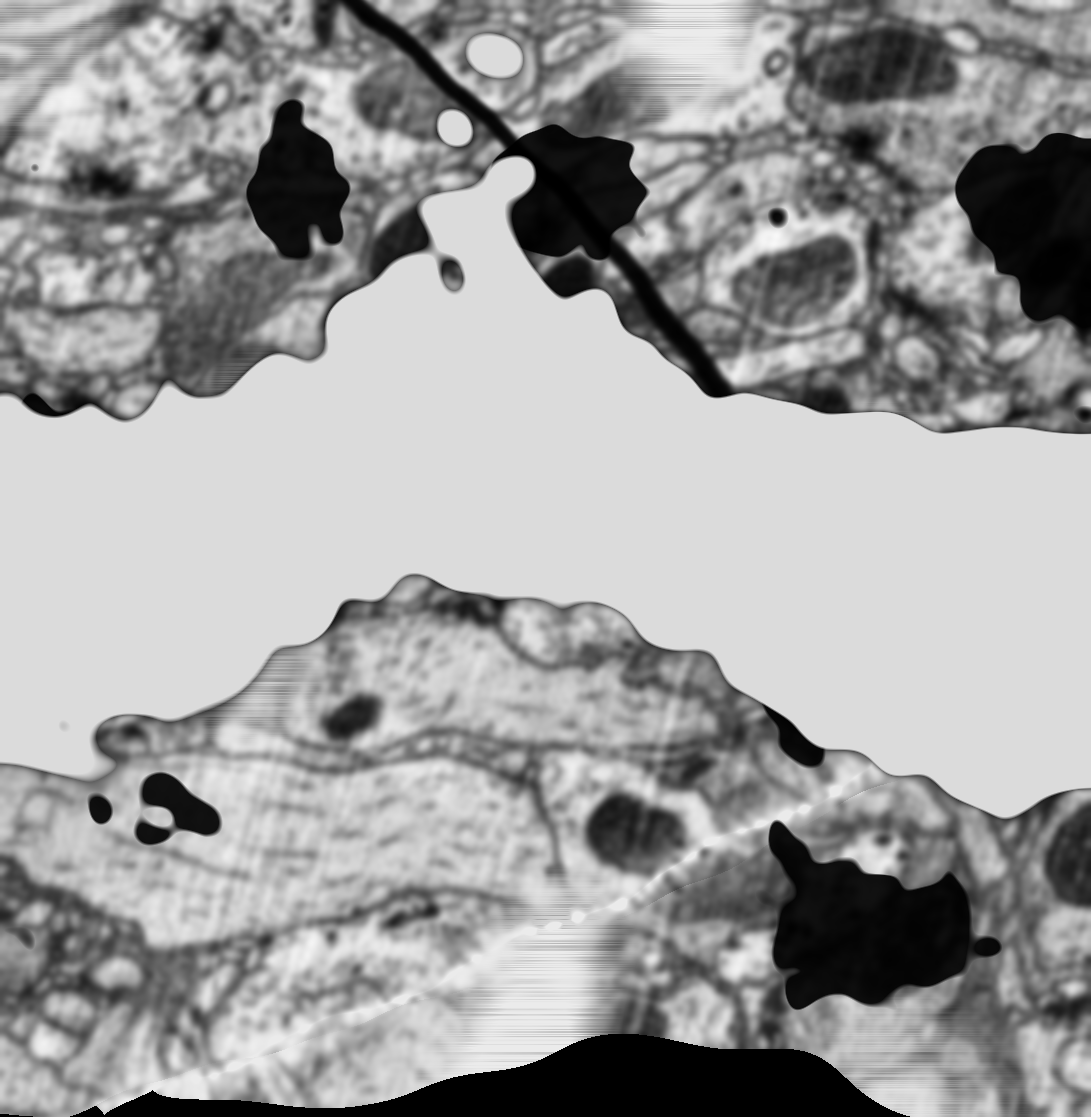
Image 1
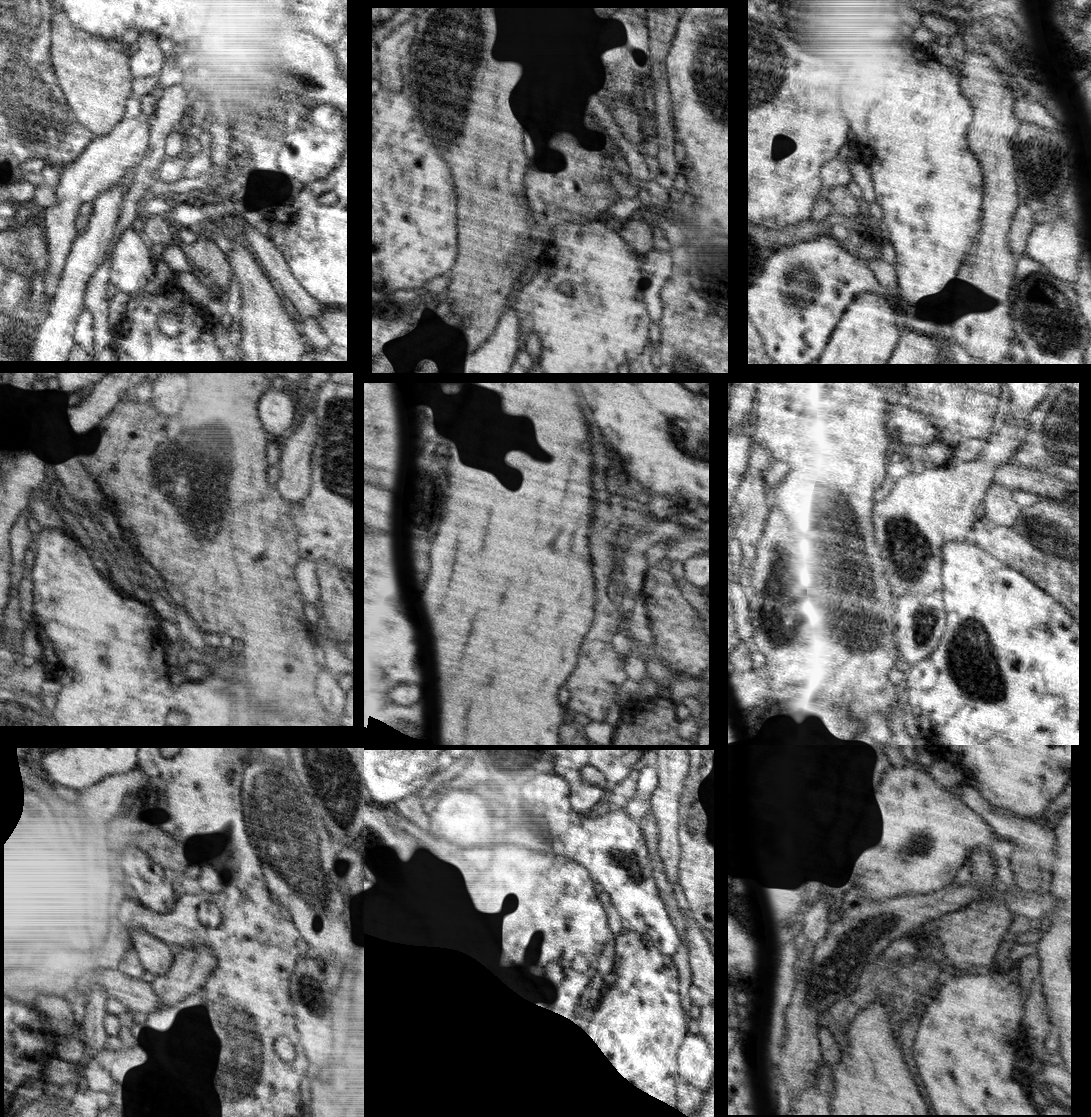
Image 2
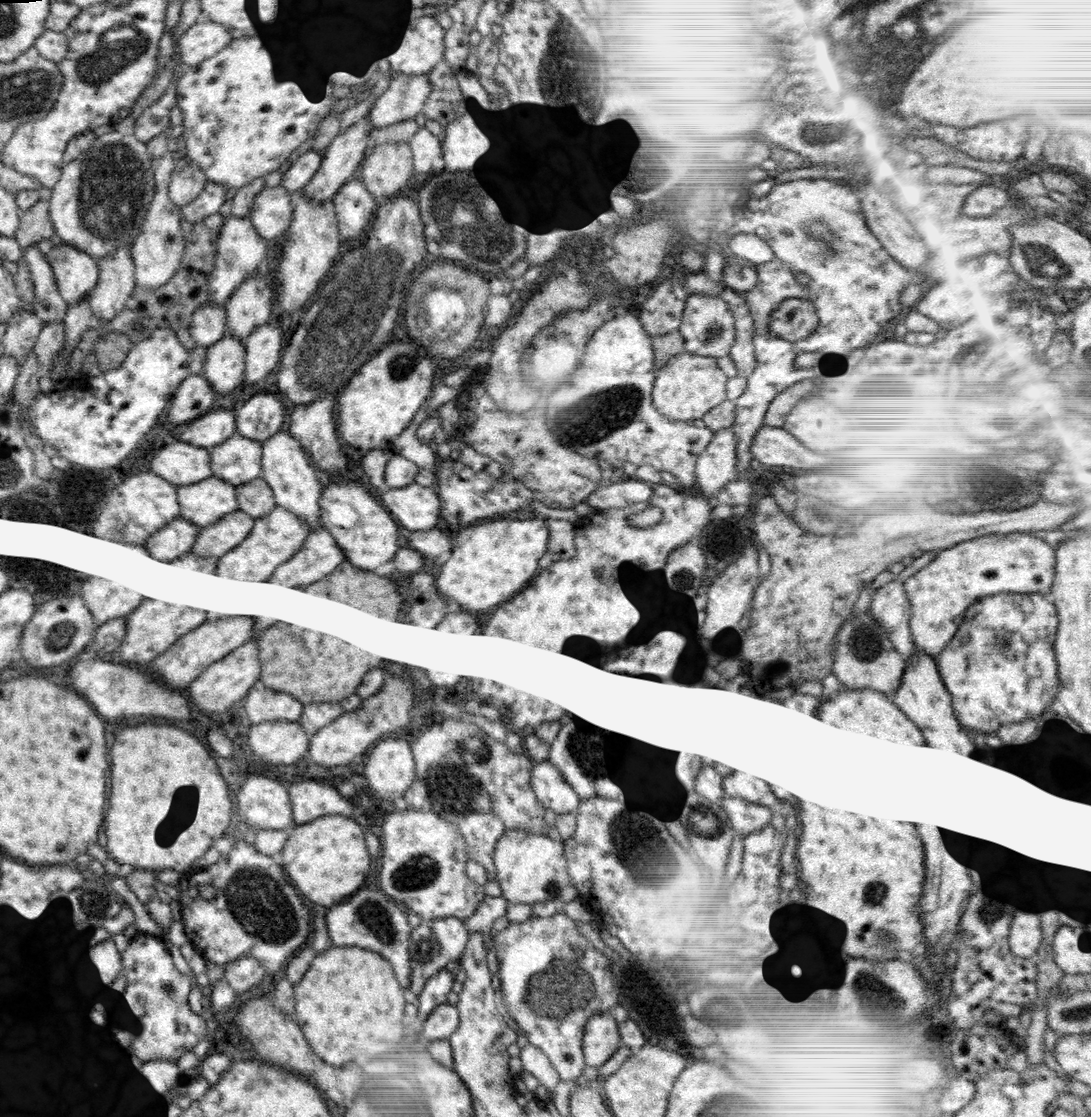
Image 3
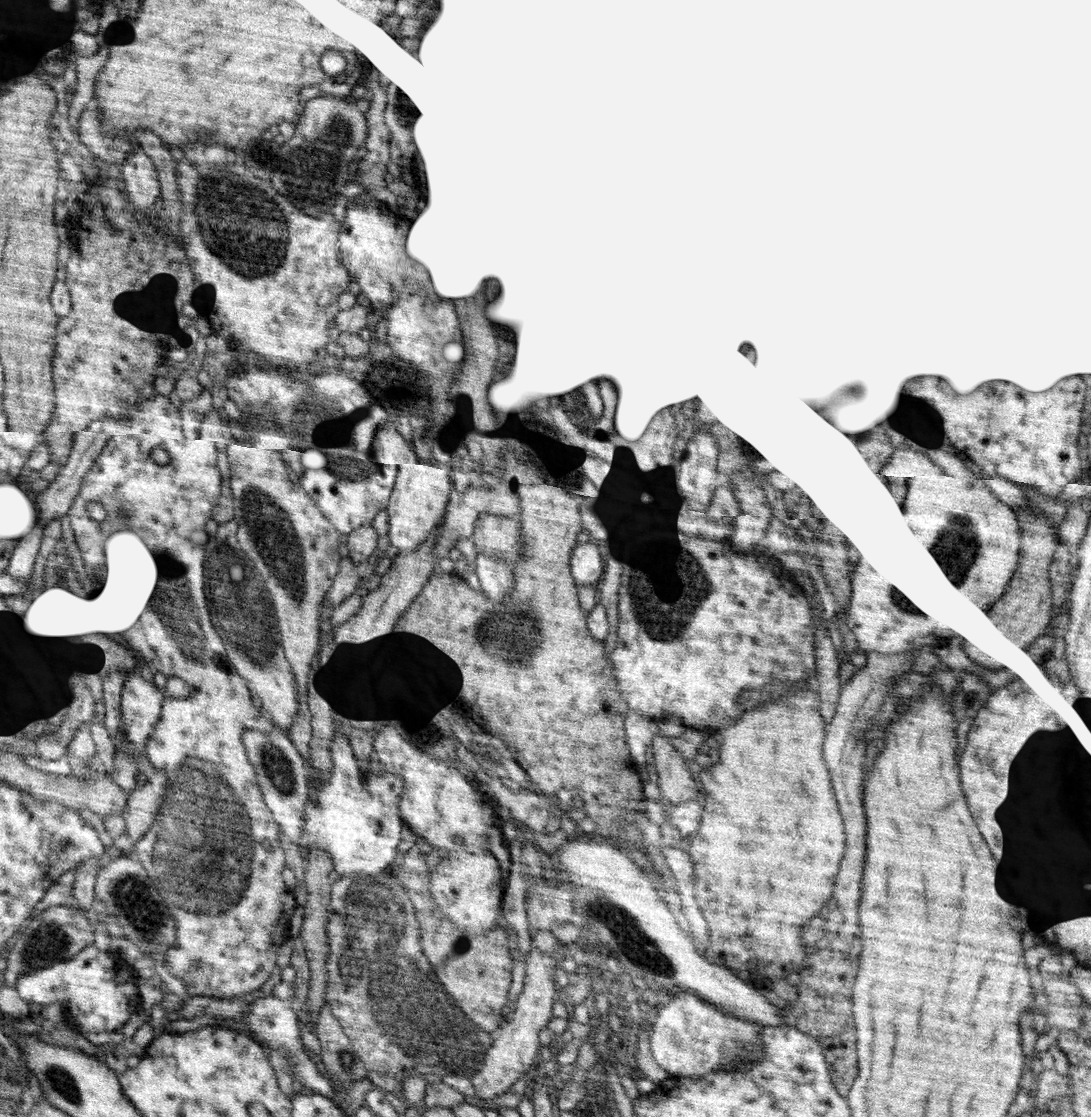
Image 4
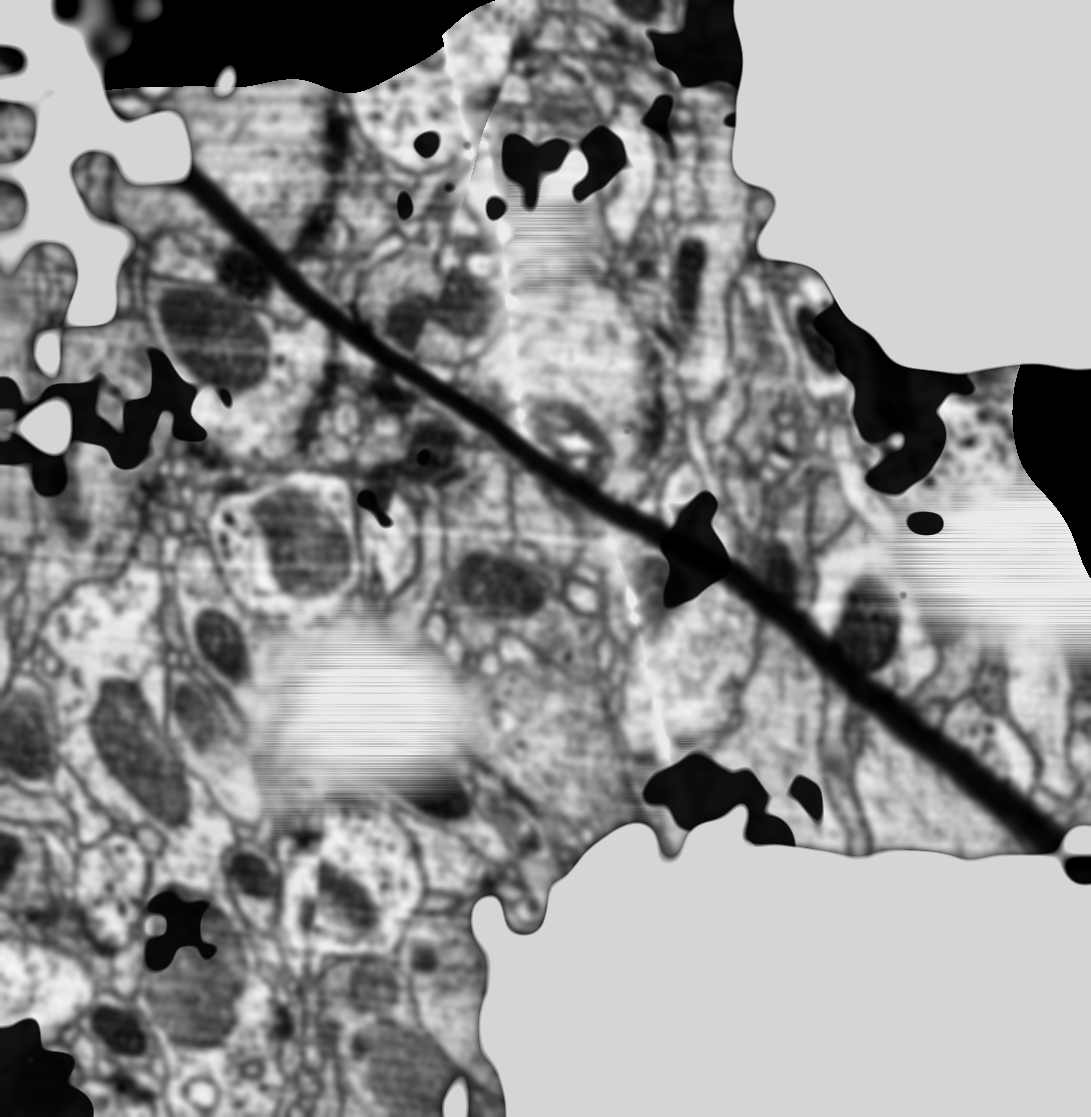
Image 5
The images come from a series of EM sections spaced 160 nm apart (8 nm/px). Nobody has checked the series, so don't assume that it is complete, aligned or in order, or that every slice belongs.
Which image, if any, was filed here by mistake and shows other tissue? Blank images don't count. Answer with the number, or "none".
3

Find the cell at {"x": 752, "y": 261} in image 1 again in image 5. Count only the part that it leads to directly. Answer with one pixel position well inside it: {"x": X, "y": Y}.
{"x": 289, "y": 545}

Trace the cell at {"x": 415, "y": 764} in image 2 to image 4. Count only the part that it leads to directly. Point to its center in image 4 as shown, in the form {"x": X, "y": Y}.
{"x": 101, "y": 996}

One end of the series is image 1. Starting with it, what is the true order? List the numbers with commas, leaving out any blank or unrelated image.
1, 5, 4, 2

